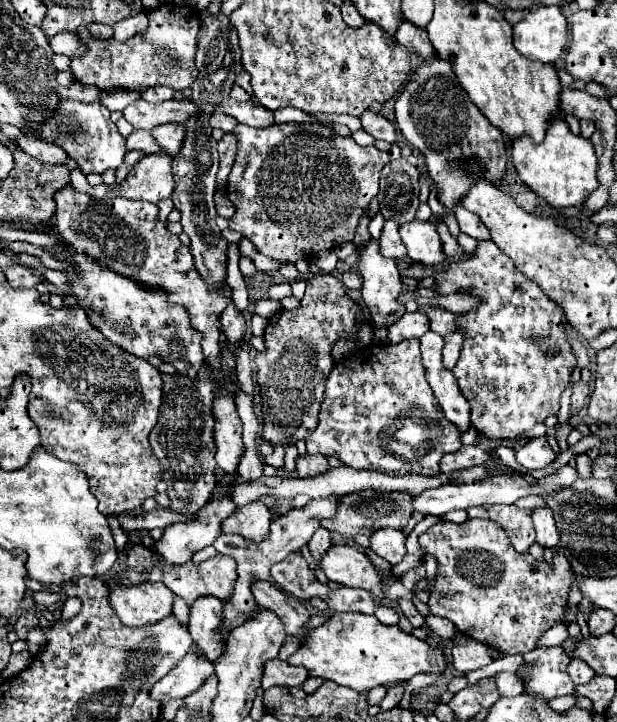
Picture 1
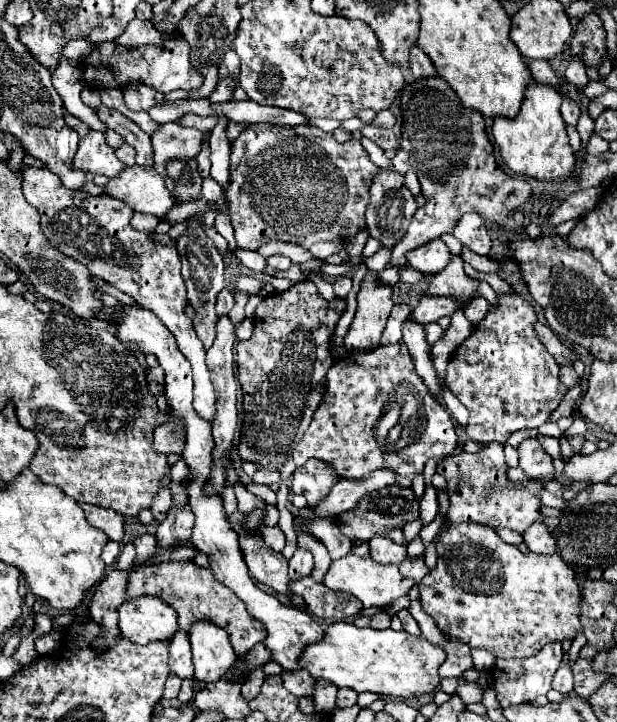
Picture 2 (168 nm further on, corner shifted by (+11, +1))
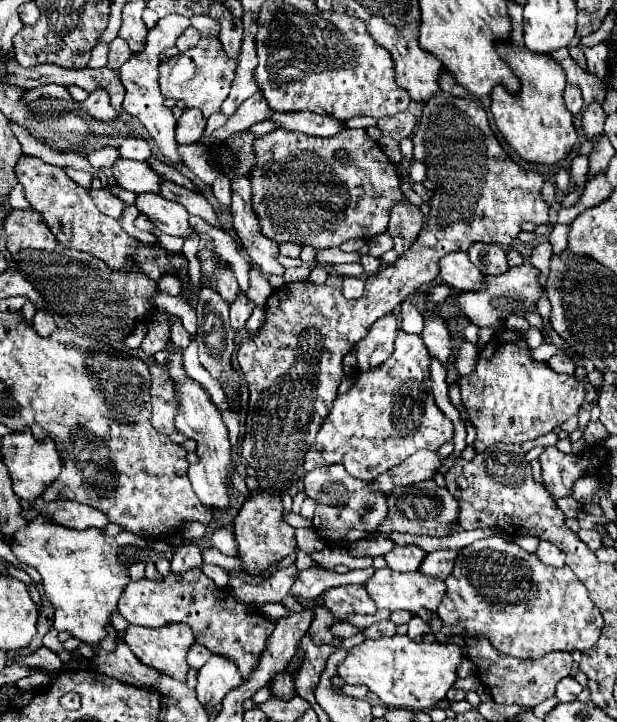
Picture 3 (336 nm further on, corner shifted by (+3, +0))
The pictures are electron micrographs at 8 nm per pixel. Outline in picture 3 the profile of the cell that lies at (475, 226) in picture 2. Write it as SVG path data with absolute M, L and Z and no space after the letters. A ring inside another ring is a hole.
M477 242L477 246L469 248L469 260L481 270L481 274L503 274L509 270L507 264L507 256L505 250L497 244L481 244Z

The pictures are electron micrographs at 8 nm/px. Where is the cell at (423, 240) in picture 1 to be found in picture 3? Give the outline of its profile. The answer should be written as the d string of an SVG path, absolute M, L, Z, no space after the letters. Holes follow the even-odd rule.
M449 254L441 258L441 278L457 292L471 292L487 288L485 276L469 262L467 254Z

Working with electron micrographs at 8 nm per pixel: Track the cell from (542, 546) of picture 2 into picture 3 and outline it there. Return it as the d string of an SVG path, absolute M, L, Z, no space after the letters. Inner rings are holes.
M541 540L539 548L537 548L537 556L539 556L539 560L543 564L559 566L559 568L565 566L565 554L557 546L553 546L551 542L547 542L547 540Z

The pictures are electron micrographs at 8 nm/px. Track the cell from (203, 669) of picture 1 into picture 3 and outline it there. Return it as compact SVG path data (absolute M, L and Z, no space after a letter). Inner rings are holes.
M193 644L191 650L189 650L189 654L187 654L187 662L189 662L189 666L195 668L195 670L199 670L209 658L211 658L211 650L207 650L207 648L201 646L201 644Z

